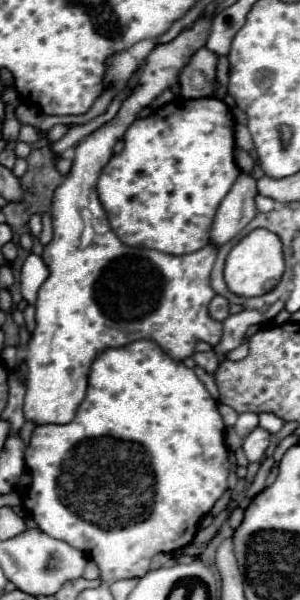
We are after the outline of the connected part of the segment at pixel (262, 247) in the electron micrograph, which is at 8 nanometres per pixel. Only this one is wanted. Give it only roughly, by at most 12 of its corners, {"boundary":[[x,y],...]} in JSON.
{"boundary":[[253,230],[227,256],[237,296],[263,296],[283,276],[277,234]]}

